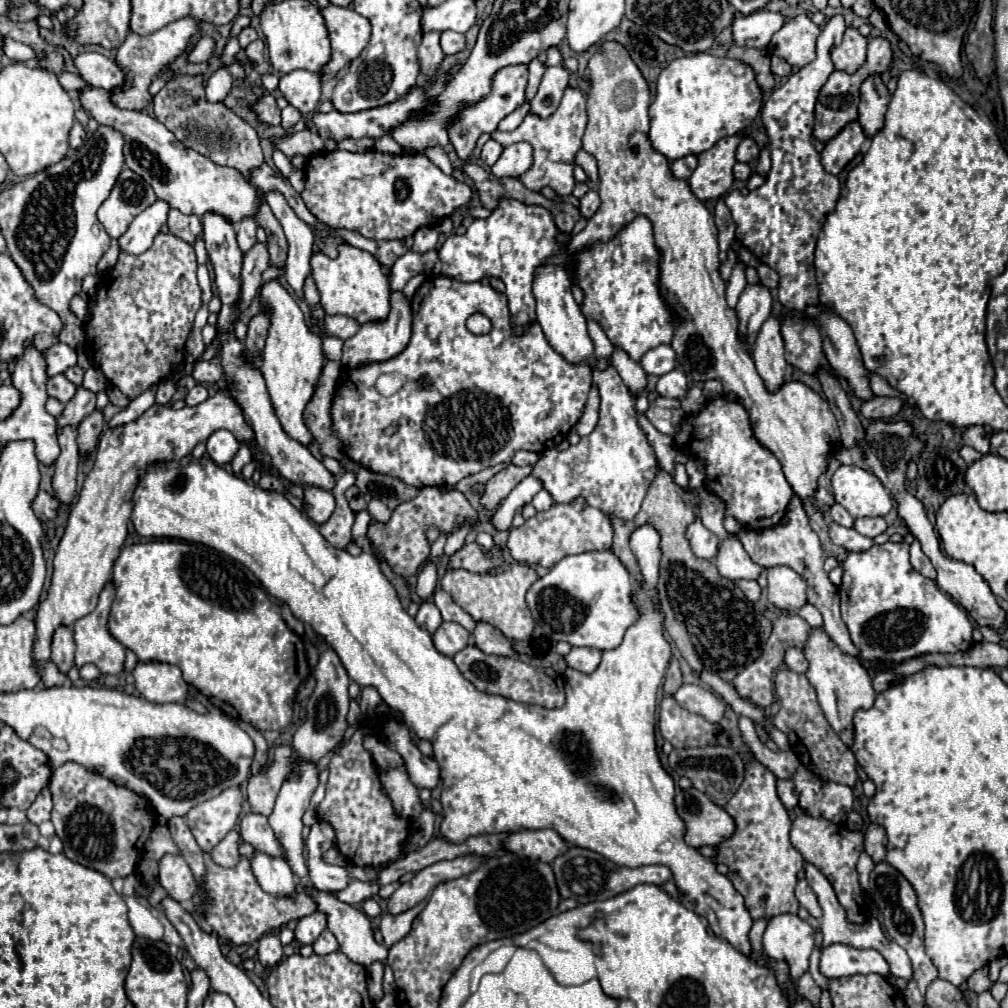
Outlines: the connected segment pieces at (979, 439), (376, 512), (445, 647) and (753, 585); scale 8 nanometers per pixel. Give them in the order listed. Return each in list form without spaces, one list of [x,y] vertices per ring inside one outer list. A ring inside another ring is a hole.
[[[972,426],[968,430],[962,432],[962,440],[966,446],[976,448],[982,454],[990,452],[990,444],[988,444],[988,436],[992,436],[992,430],[986,426]]]
[[[372,498],[372,500],[368,502],[368,512],[370,512],[378,522],[384,522],[384,524],[392,518],[392,512],[388,510],[388,506],[382,504],[378,498]]]
[[[442,622],[440,628],[432,634],[436,650],[444,656],[454,656],[456,652],[460,652],[468,644],[468,638],[470,632],[456,622]]]
[[[738,580],[736,584],[738,584],[738,588],[746,594],[748,600],[756,602],[756,600],[760,598],[760,586],[758,586],[756,580]]]

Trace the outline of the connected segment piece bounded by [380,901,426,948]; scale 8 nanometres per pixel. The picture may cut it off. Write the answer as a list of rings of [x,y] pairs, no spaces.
[[[426,901],[421,902],[416,908],[410,908],[398,916],[390,916],[390,914],[384,914],[382,920],[380,920],[380,932],[384,936],[384,946],[386,948],[392,948],[392,944],[396,944],[398,940],[402,940],[408,932],[410,932],[410,926],[412,926],[412,920],[418,916],[418,912],[421,912],[426,905]]]

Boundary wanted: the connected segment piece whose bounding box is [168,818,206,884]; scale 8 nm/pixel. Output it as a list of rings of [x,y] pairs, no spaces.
[[[172,818],[168,822],[168,828],[172,832],[172,838],[174,838],[176,846],[180,848],[184,860],[188,862],[188,866],[192,868],[192,872],[194,872],[198,884],[200,884],[200,876],[206,872],[206,868],[204,868],[204,860],[202,860],[202,850],[198,848],[190,828],[186,826],[184,818]]]

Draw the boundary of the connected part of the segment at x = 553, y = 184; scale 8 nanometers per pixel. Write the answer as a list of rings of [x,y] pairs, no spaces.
[[[566,88],[562,102],[552,116],[540,118],[540,116],[528,114],[516,130],[512,130],[512,132],[494,130],[490,136],[502,146],[510,146],[516,142],[528,142],[534,148],[534,162],[532,162],[530,170],[526,170],[520,176],[520,182],[532,192],[542,192],[542,188],[550,186],[560,198],[566,198],[572,194],[572,188],[576,186],[574,158],[576,158],[578,150],[582,148],[582,136],[586,130],[586,122],[588,122],[588,114],[586,114],[584,92],[578,88]]]

